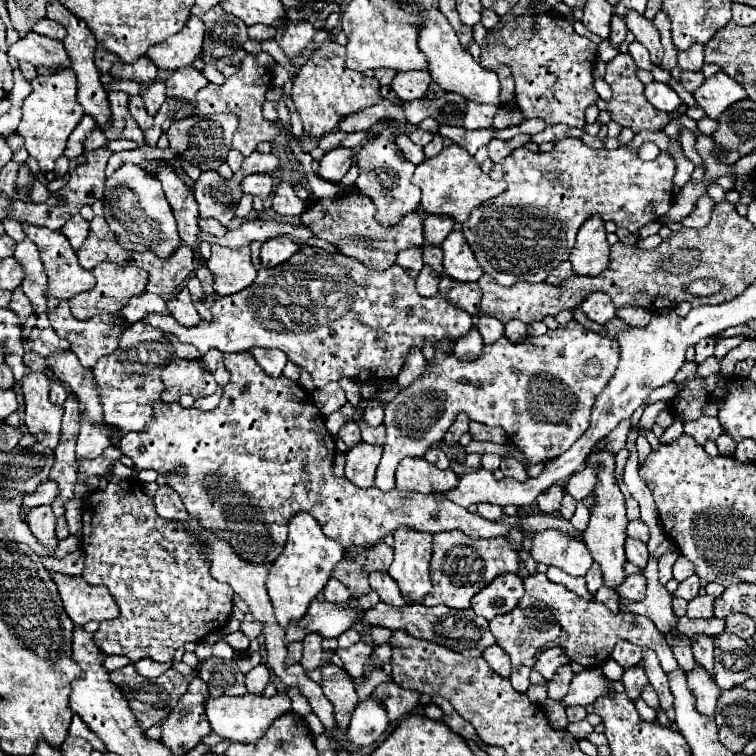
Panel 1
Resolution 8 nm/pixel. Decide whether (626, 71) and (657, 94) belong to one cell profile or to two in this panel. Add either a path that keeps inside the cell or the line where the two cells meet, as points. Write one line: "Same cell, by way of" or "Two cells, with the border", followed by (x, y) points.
Two cells, with the border (645, 85), (646, 100), (649, 100), (650, 104), (654, 106), (656, 110), (661, 110), (662, 112), (668, 114)

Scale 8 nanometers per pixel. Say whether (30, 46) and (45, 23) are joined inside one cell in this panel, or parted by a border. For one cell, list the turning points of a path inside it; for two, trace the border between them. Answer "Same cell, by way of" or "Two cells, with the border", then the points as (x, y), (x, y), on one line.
Two cells, with the border (33, 31), (37, 32), (38, 34), (41, 34), (42, 36), (47, 36), (48, 38), (55, 38), (56, 40), (63, 41)

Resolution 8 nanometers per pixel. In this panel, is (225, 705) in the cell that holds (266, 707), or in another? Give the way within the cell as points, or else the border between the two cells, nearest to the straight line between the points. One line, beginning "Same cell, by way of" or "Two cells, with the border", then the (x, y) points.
Same cell, by way of (248, 721)

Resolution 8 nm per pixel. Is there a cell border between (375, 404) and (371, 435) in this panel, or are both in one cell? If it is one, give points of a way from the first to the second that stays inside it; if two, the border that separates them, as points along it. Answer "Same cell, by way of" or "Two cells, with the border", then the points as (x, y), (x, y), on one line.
Two cells, with the border (363, 418), (367, 422), (368, 426), (378, 427), (383, 425)

